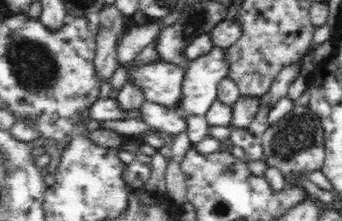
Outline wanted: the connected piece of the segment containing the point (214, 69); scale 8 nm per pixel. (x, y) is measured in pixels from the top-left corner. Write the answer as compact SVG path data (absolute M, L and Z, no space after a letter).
M214 47L208 54L186 63L182 81L182 101L177 109L184 120L189 115L205 115L217 99L218 81L229 77L223 59L225 49Z

